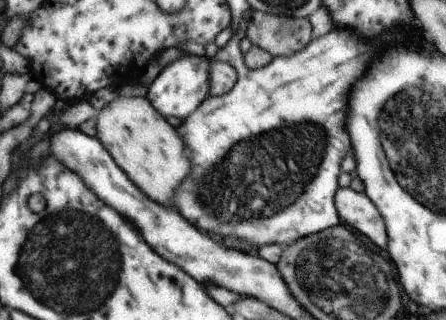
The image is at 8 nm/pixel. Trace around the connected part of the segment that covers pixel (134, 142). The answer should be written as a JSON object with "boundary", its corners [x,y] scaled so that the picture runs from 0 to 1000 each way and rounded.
{"boundary":[[[262,300],[215,347],[213,431],[229,447],[256,509],[309,578],[309,591],[359,641],[381,641],[386,597],[417,553],[426,516],[408,478],[408,441],[327,303]]]}

